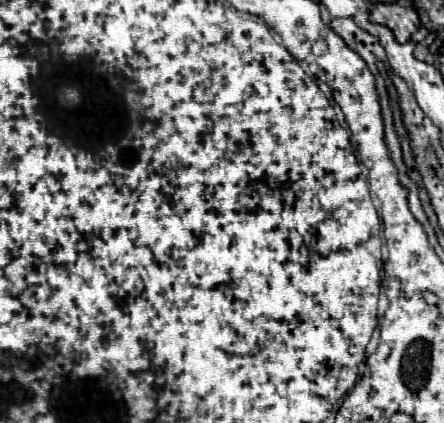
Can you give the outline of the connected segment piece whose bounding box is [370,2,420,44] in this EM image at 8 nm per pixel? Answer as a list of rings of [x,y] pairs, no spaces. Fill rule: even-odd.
[[[392,2],[392,4],[376,4],[376,8],[370,12],[370,20],[376,22],[376,24],[388,26],[394,32],[396,40],[400,44],[404,44],[420,28],[418,12],[416,12],[416,24],[414,24],[412,12],[414,12],[412,8],[404,8],[404,6],[396,4],[396,2]]]

